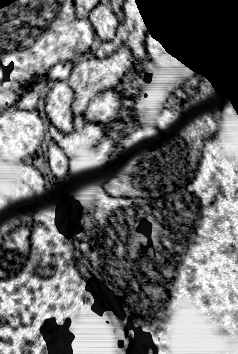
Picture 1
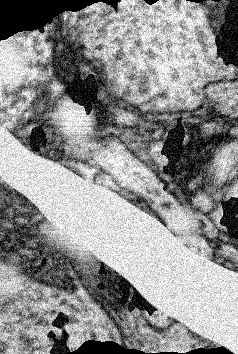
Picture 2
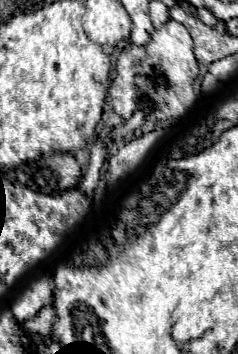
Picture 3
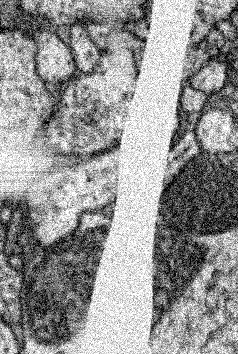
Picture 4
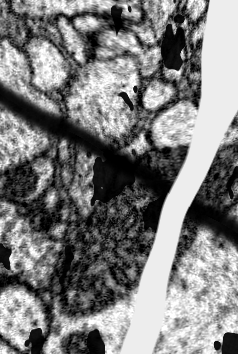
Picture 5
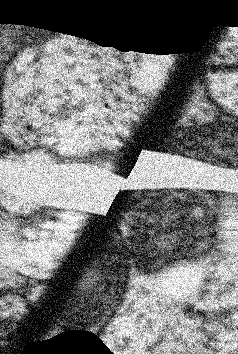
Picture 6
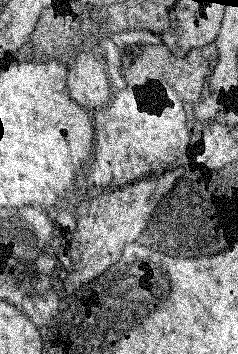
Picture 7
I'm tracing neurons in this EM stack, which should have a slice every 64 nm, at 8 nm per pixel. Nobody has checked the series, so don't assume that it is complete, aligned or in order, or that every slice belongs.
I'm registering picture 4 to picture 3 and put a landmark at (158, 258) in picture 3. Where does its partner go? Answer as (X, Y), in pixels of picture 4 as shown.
(179, 324)

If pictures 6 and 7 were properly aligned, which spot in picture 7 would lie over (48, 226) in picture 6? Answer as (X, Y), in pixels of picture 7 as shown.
(117, 112)

